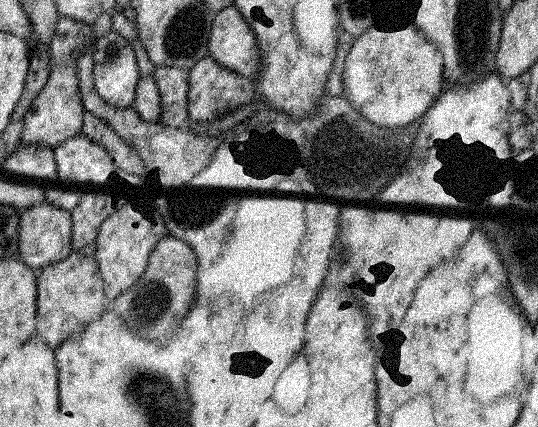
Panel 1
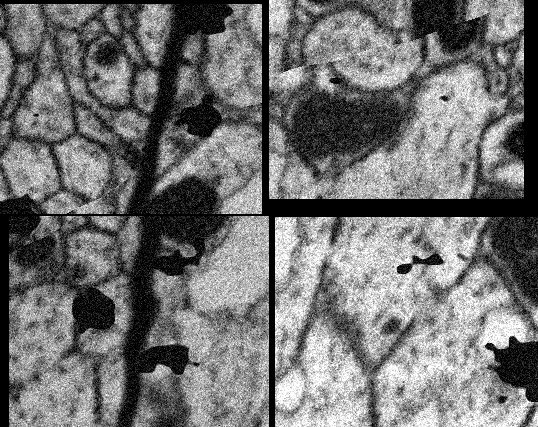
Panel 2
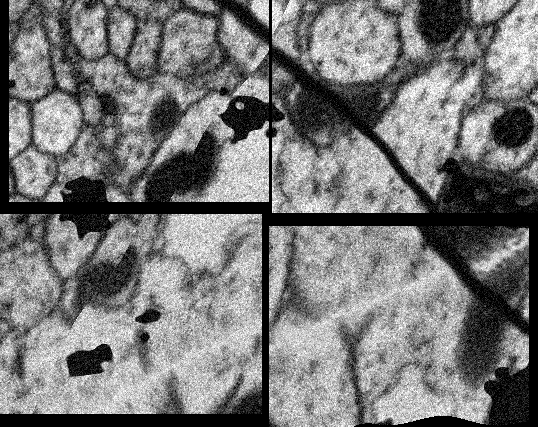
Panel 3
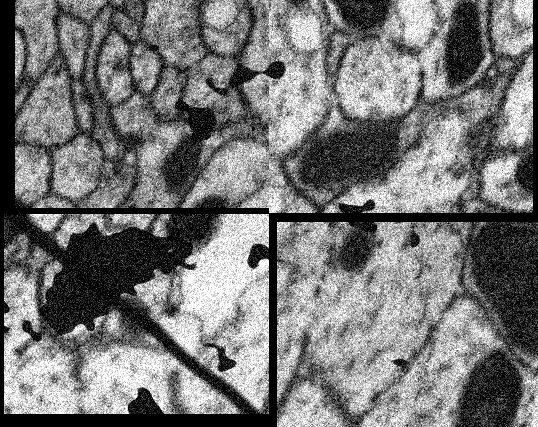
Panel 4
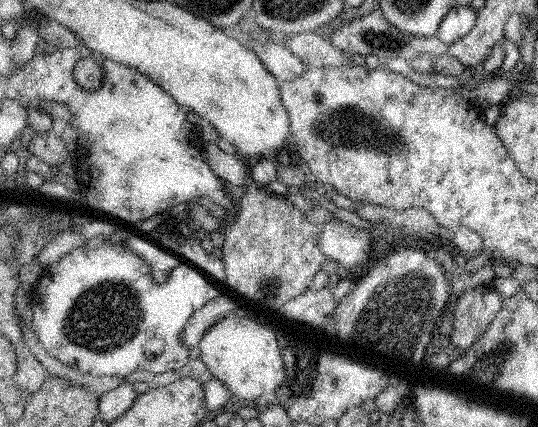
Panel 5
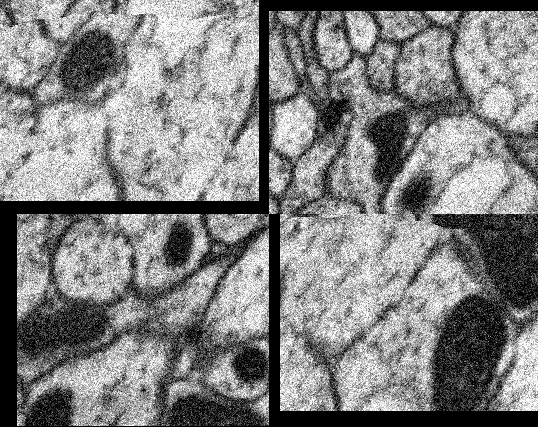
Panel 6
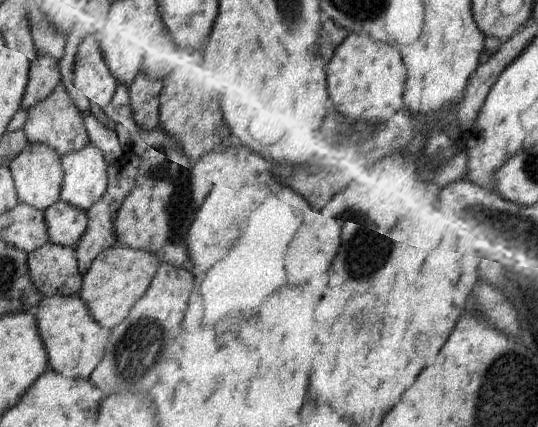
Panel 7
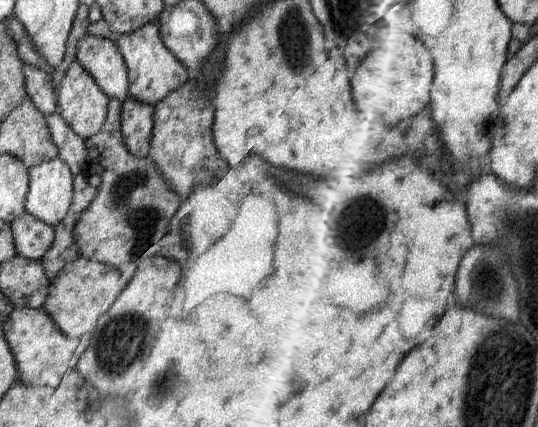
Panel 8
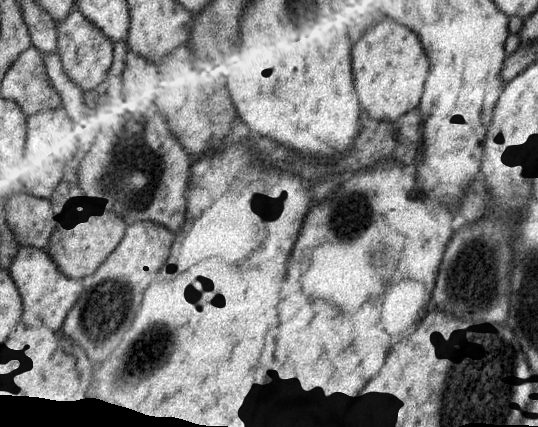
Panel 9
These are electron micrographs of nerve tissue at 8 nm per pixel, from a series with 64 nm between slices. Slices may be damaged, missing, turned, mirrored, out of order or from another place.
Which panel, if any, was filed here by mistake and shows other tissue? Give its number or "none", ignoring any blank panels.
5

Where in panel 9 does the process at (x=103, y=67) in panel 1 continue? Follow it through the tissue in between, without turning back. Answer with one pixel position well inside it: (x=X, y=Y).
(x=86, y=54)

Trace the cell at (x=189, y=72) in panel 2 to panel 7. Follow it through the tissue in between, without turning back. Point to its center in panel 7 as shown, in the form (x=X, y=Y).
(x=192, y=113)

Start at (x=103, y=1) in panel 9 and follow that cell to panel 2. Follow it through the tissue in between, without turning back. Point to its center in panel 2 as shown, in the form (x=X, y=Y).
(x=150, y=80)

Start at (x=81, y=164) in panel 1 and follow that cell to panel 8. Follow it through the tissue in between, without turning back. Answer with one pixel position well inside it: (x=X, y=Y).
(x=53, y=186)

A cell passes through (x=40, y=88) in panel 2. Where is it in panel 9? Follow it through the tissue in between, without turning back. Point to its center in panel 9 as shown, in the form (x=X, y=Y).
(x=28, y=83)

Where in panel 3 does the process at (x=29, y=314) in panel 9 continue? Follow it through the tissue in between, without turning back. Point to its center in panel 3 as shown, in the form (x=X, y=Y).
(x=26, y=288)

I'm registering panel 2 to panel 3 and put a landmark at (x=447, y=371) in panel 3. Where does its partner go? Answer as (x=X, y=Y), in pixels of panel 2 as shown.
(x=467, y=414)

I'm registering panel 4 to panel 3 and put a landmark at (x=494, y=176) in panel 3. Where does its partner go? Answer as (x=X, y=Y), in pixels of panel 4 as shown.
(x=525, y=227)

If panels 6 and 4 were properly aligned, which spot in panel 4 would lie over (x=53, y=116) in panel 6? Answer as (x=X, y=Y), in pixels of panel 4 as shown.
(x=107, y=370)

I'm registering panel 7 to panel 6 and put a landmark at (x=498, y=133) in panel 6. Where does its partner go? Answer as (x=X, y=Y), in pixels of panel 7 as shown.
(x=269, y=156)

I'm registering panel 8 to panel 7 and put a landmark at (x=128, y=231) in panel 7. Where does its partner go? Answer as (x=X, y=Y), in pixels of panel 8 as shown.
(x=99, y=241)

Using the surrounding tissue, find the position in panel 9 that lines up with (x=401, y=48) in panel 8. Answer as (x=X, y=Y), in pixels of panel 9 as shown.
(x=402, y=40)

